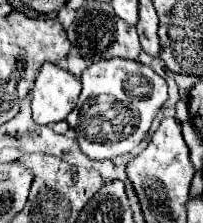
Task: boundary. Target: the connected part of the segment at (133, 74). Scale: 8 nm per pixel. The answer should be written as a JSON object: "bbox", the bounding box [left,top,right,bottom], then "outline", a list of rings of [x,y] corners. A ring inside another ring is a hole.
{"bbox":[67,57,167,159],"outline":[[[115,57],[93,63],[83,71],[81,83],[81,97],[67,123],[79,135],[81,151],[91,159],[129,155],[147,137],[155,115],[167,101],[167,81],[139,61]]]}

